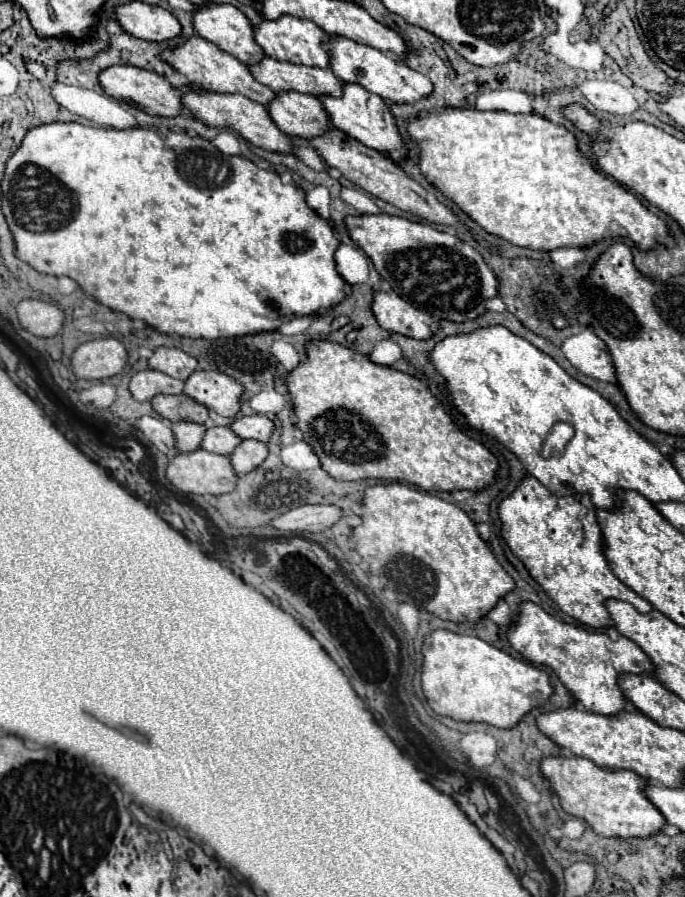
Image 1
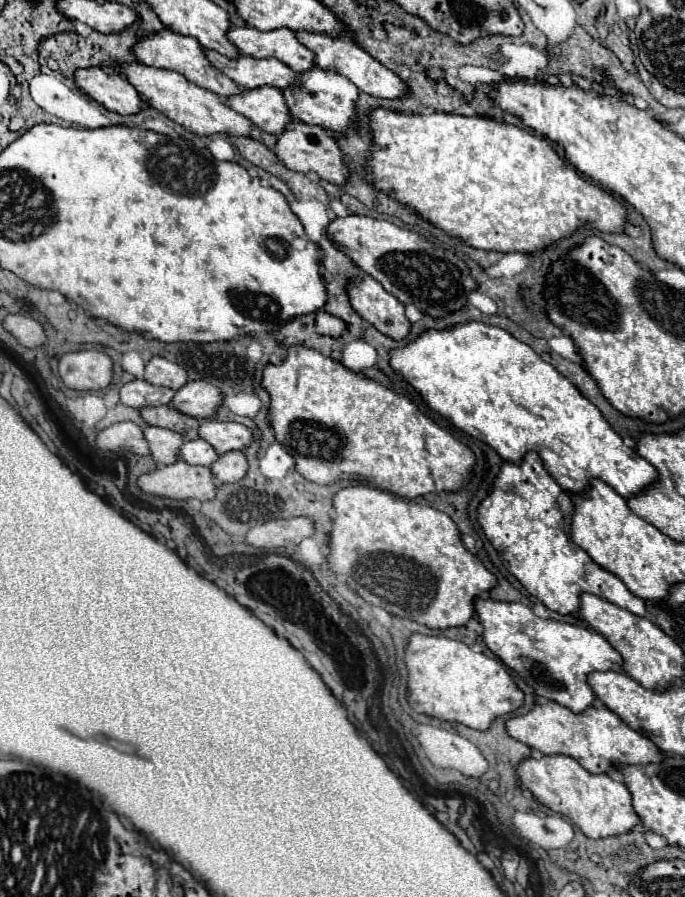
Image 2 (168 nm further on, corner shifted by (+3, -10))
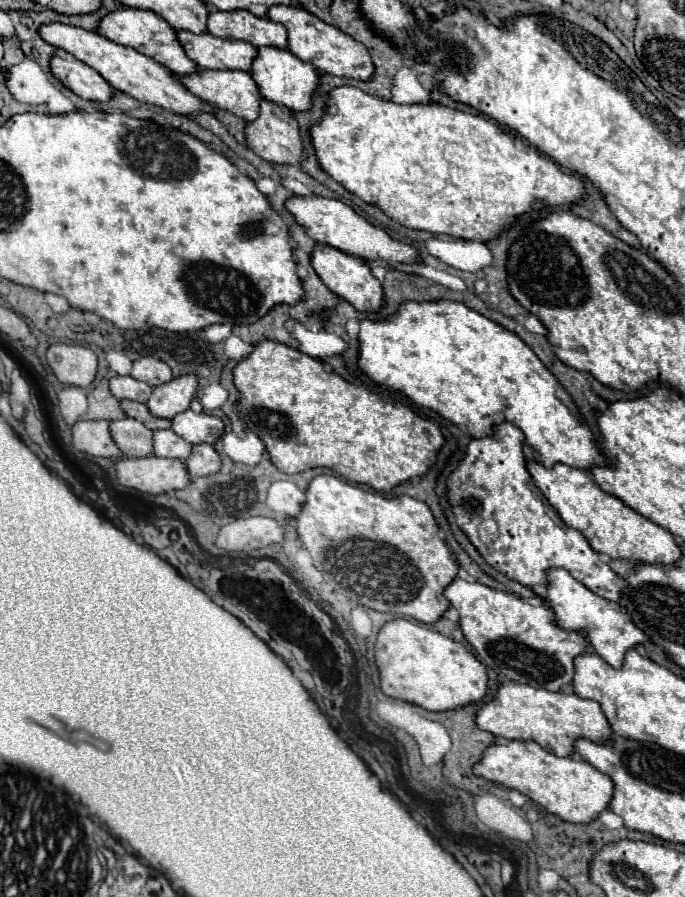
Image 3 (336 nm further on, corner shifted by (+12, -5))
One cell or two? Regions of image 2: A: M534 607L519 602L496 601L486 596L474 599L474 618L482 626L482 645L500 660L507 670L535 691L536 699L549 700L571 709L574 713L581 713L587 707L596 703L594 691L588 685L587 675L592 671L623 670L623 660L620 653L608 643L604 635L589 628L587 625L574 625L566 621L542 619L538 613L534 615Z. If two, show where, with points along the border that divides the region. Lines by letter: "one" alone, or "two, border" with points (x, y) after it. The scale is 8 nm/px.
A: one

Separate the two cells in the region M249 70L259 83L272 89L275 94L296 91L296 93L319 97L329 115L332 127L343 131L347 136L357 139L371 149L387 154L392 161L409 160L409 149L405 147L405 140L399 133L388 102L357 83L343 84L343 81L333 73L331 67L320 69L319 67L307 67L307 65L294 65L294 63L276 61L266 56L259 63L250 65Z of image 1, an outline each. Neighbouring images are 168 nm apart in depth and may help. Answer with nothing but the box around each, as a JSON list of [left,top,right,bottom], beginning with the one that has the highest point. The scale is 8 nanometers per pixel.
[[249,56,343,97],[319,83,409,161]]

